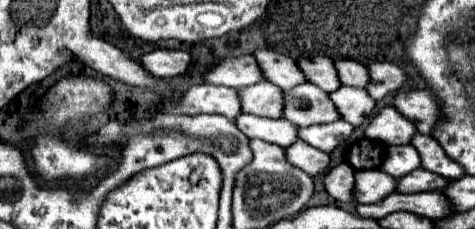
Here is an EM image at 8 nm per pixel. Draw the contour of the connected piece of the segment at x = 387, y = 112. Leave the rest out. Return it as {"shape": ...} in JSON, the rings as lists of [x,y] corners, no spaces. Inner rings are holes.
{"shape":[[[386,106],[368,124],[366,138],[384,144],[408,144],[416,132],[416,126],[406,116],[396,112],[394,106]]]}

